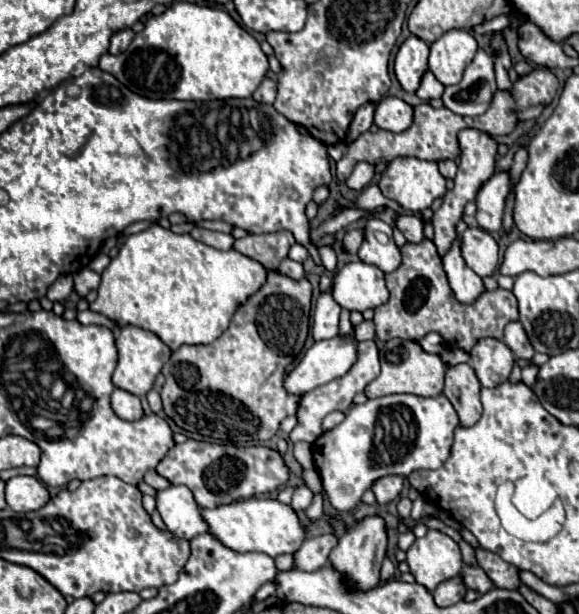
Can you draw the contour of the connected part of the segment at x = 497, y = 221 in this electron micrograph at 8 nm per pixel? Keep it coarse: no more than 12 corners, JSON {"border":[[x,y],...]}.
{"border":[[509,173],[493,175],[477,193],[477,223],[501,231]]}

